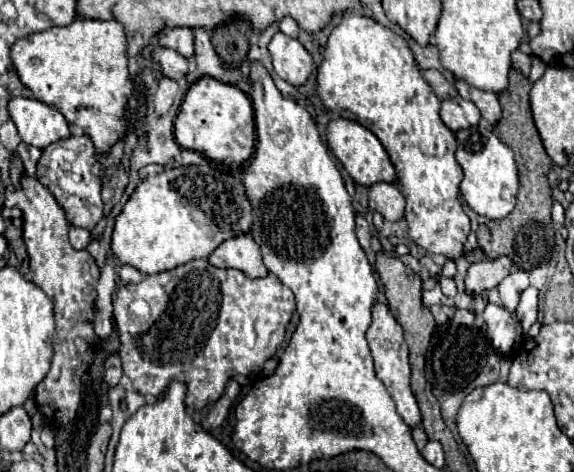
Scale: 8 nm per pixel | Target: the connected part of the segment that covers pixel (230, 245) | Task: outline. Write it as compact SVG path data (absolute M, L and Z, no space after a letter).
M250 233L236 235L236 237L226 239L224 243L220 243L212 251L208 261L214 267L236 267L236 269L244 271L248 277L268 275L268 271L266 271L266 267L262 263L260 247L256 245L256 241L252 239Z

